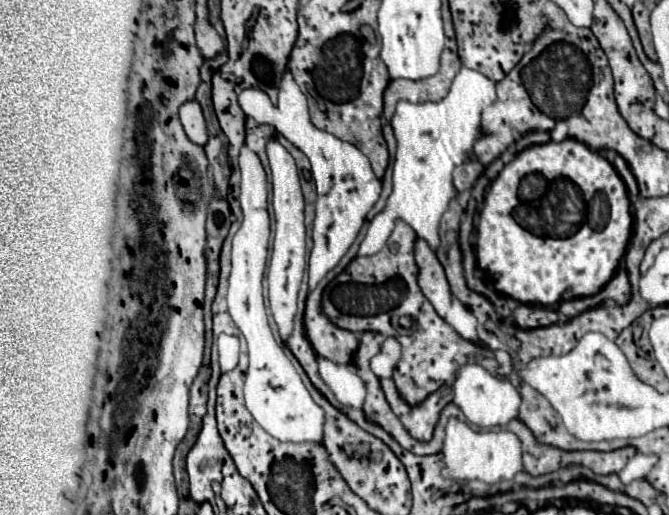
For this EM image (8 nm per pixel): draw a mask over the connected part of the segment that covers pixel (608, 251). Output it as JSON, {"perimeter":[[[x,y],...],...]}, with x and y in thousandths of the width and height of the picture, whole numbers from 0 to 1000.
{"perimeter":[[[845,270],[839,278],[821,274],[812,282],[794,282],[785,293],[779,293],[761,320],[755,320],[755,328],[743,340],[743,348],[731,359],[728,383],[725,383],[725,402],[716,417],[716,437],[713,437],[713,507],[716,518],[725,522],[737,546],[740,546],[740,561],[764,581],[773,581],[779,588],[806,588],[806,592],[830,592],[839,584],[851,584],[859,577],[877,577],[877,573],[889,573],[901,553],[910,550],[910,542],[916,538],[928,499],[934,495],[940,460],[943,460],[943,445],[946,445],[946,417],[943,417],[943,394],[937,383],[937,363],[931,355],[931,348],[925,344],[925,336],[919,332],[919,324],[898,305],[895,297],[886,297],[874,278],[862,274],[862,270]]]}

